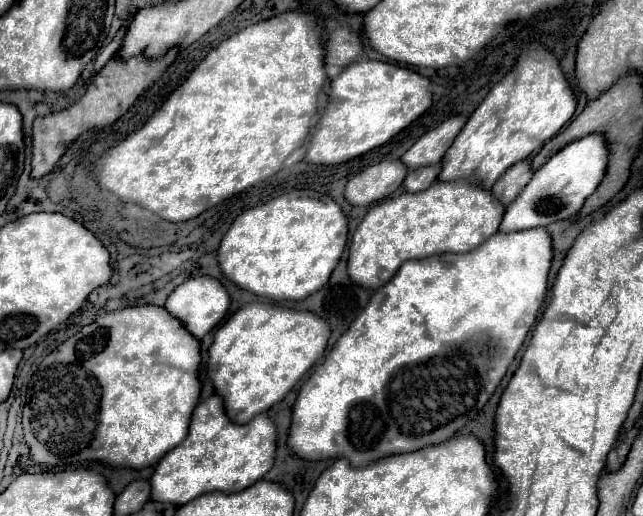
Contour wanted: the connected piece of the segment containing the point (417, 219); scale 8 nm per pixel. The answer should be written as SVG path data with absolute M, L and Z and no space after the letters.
M467 180L433 182L417 194L399 194L375 204L357 226L347 258L347 274L363 290L379 290L407 260L441 254L465 254L481 246L499 228L503 210L491 202L491 192Z

